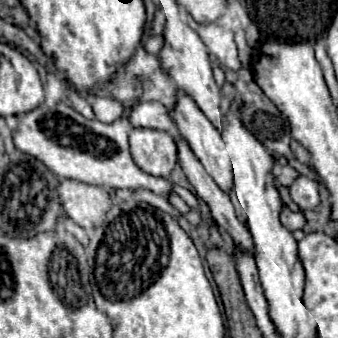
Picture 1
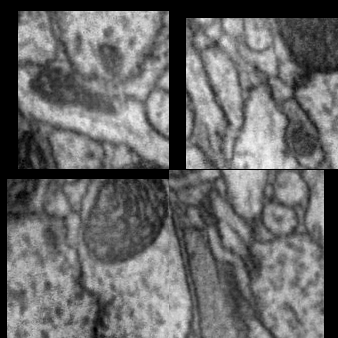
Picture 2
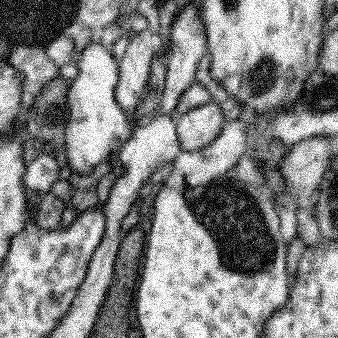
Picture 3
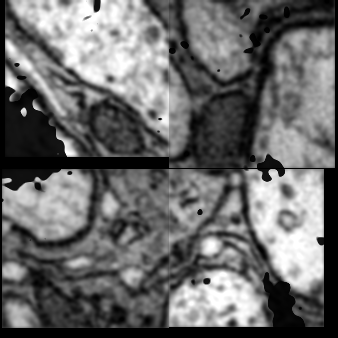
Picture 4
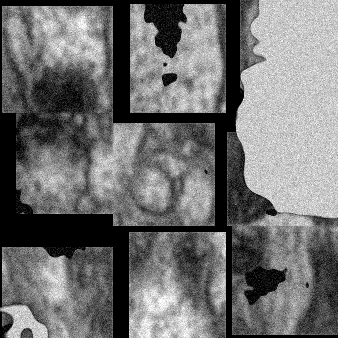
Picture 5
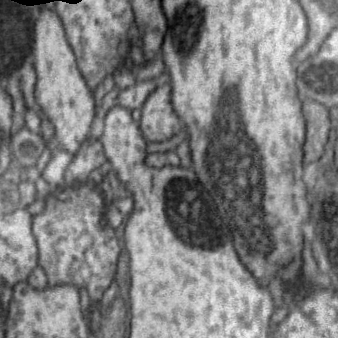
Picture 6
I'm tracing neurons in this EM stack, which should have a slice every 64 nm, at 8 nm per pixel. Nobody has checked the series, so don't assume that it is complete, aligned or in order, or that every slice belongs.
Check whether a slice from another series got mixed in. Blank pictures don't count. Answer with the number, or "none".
4

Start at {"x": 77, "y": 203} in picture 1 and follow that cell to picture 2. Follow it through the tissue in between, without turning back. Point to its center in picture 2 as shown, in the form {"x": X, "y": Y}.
{"x": 77, "y": 158}

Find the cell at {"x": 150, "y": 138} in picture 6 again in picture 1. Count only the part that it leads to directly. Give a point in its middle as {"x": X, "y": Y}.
{"x": 155, "y": 152}

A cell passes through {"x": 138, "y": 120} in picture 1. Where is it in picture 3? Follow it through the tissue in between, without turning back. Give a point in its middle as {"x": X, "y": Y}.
{"x": 195, "y": 95}

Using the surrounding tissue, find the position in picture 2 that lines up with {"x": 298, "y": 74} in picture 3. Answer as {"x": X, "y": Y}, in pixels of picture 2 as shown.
{"x": 73, "y": 60}

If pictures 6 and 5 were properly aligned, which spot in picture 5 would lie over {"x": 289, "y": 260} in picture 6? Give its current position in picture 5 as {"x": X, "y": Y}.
{"x": 189, "y": 253}

